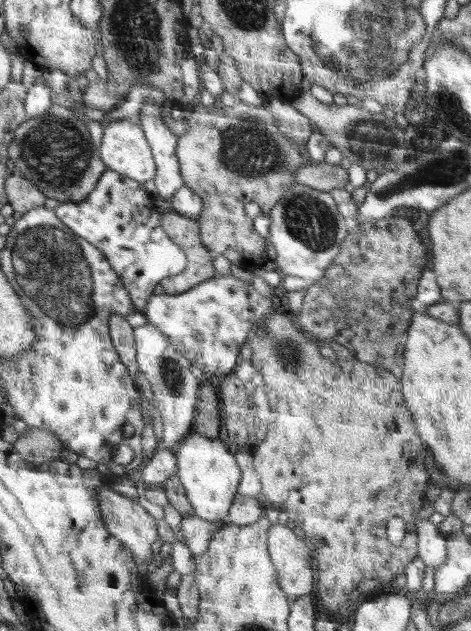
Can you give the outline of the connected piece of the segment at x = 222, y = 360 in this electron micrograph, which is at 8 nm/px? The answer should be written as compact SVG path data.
M231 274L213 276L199 286L177 295L153 294L144 307L143 314L148 322L156 325L167 337L169 343L184 355L195 367L203 371L206 379L212 376L226 376L233 371L233 367L239 361L239 347L243 345L243 337L249 335L251 327L257 321L263 321L261 317L271 313L271 296L259 295L249 282L235 278Z

